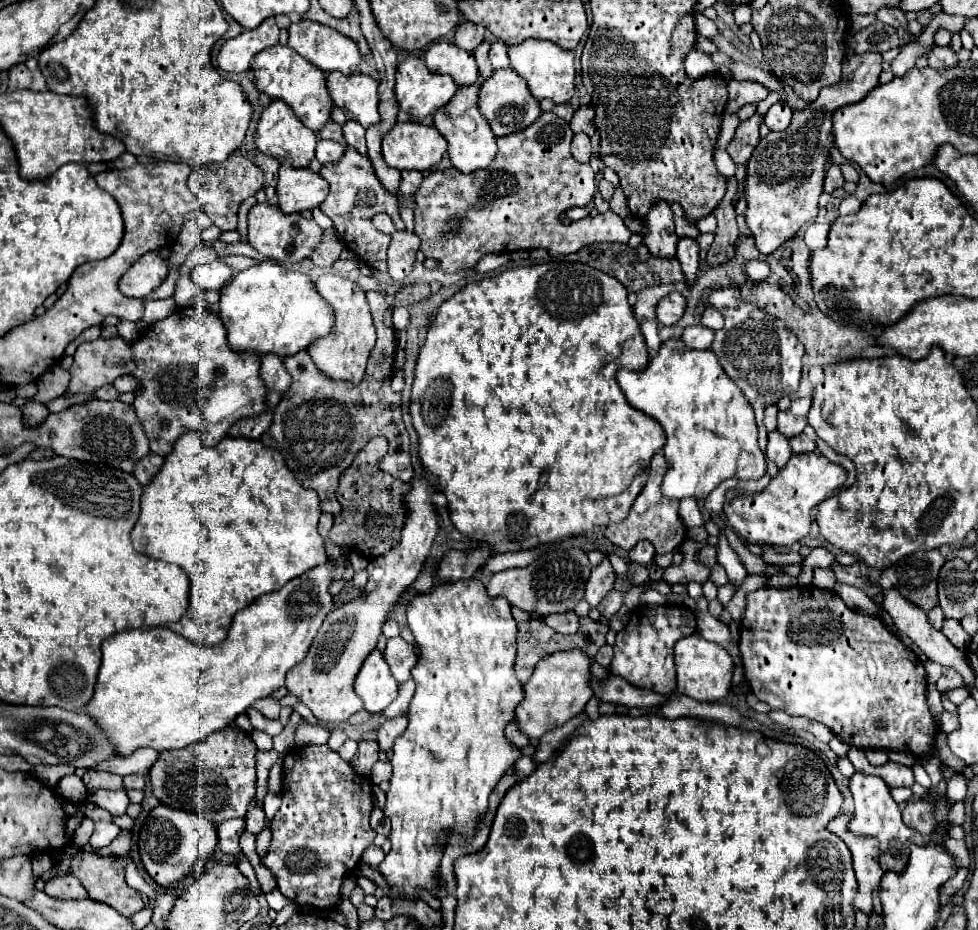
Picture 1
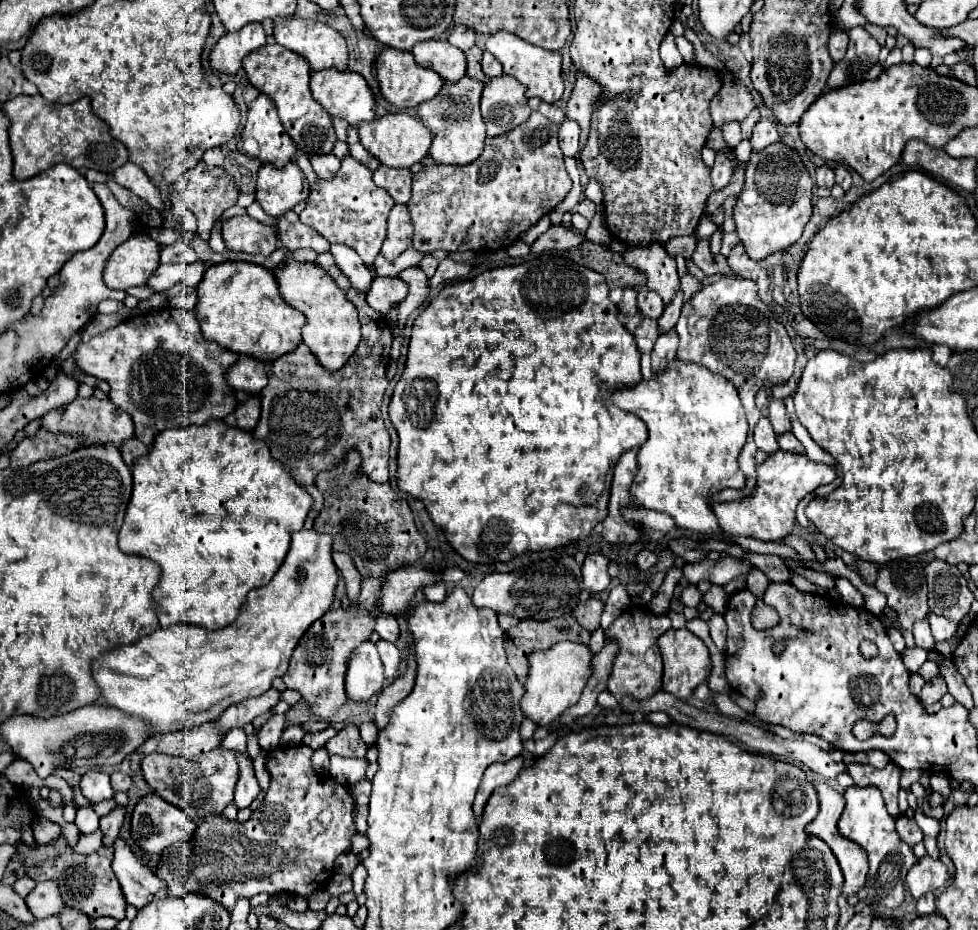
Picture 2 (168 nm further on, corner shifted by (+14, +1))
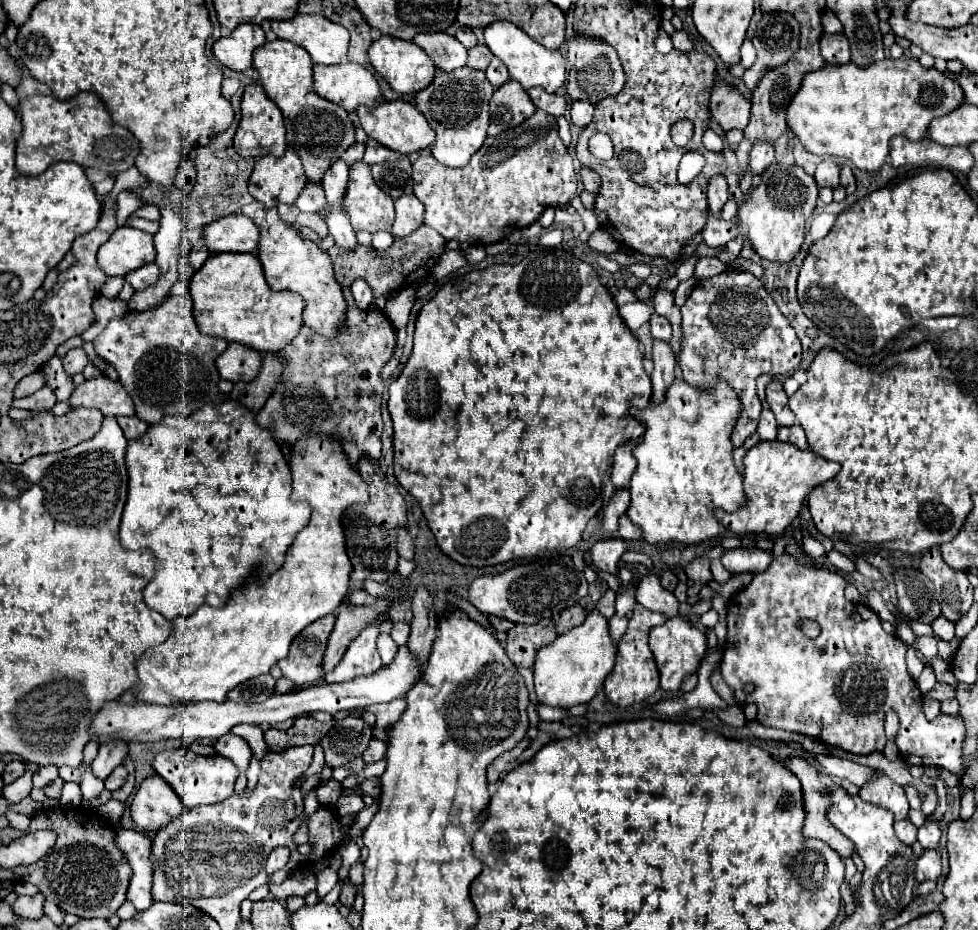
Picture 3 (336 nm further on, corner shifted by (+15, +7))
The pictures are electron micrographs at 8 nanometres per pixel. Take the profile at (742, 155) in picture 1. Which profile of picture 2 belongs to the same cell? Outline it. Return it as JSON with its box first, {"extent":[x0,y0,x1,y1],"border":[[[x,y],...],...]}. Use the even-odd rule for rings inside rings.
{"extent":[712,148,740,190],"border":[[[732,148],[716,152],[716,162],[712,166],[712,184],[714,184],[714,188],[716,190],[724,188],[730,182],[732,174],[734,174],[734,170],[738,166],[740,166],[740,162],[738,162],[738,158],[736,158]]]}

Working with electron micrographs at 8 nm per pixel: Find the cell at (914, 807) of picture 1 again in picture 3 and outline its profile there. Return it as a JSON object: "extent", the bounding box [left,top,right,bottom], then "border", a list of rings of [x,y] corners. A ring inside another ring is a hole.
{"extent":[895,820,917,844],"border":[[[901,820],[901,822],[895,822],[895,834],[897,838],[903,842],[903,844],[913,844],[917,840],[917,826],[911,824],[909,820]]]}

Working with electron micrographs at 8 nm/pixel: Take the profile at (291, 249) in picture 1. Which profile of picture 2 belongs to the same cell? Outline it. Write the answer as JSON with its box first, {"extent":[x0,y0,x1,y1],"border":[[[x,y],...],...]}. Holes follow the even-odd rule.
{"extent":[222,214,278,256],"border":[[[248,214],[232,216],[222,226],[222,238],[230,252],[270,256],[278,248],[276,226],[262,224]]]}

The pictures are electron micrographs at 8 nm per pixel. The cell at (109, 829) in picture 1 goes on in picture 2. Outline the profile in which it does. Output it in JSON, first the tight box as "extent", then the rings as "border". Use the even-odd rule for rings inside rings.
{"extent":[74,806,100,834],"border":[[[88,806],[88,808],[78,808],[74,824],[80,828],[82,834],[92,834],[98,830],[98,820],[100,816],[92,810],[92,806]]]}

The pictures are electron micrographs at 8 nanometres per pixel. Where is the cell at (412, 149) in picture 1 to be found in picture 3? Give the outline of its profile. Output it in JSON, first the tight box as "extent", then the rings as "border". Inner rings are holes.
{"extent":[357,100,435,156],"border":[[[405,100],[381,102],[373,108],[357,108],[357,118],[359,118],[359,126],[367,132],[369,138],[405,156],[417,154],[419,150],[431,146],[435,140],[435,132],[427,124],[425,116],[421,116],[421,112],[411,102],[405,102]]]}

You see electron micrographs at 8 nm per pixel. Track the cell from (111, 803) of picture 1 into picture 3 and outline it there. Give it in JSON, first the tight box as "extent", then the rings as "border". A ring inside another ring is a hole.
{"extent":[93,744,129,780],"border":[[[105,744],[99,748],[97,758],[93,760],[93,772],[97,778],[105,780],[129,754],[129,744]]]}

